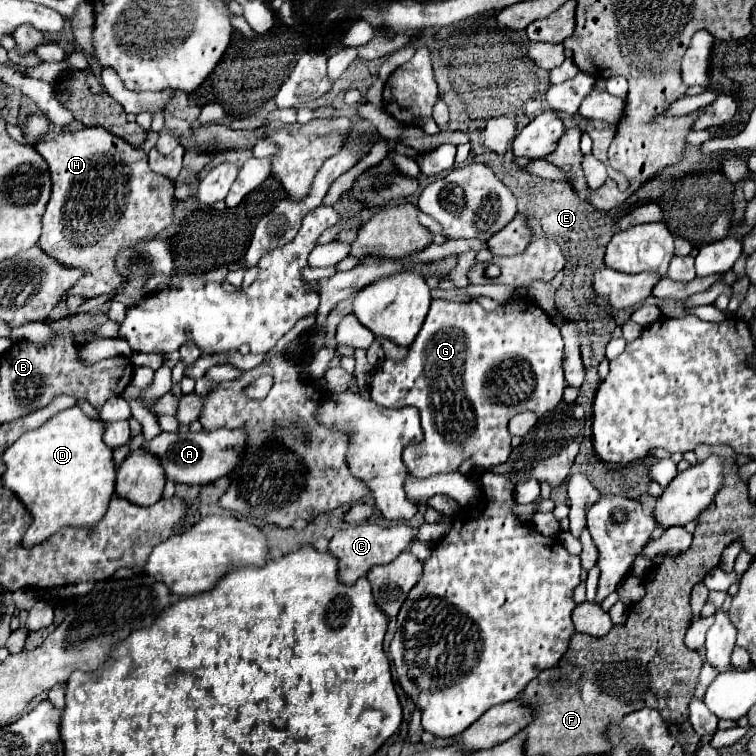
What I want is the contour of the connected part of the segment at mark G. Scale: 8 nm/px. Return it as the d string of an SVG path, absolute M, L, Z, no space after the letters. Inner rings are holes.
M531 299L519 303L505 303L495 311L485 311L477 301L453 303L433 301L427 319L415 337L405 361L383 361L373 375L371 399L387 409L415 407L421 413L421 427L425 441L405 449L405 465L409 473L425 479L439 473L455 473L461 463L471 459L479 469L493 469L505 463L511 455L511 437L507 423L513 415L533 411L543 415L555 409L563 397L563 339L559 327L551 323L549 315Z

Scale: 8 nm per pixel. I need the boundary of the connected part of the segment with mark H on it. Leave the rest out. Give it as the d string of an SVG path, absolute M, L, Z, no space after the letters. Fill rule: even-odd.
M85 127L73 133L61 133L49 141L43 141L35 149L49 163L53 179L53 193L43 215L43 233L39 247L61 263L67 263L71 267L85 267L87 273L81 281L75 283L69 293L85 297L111 293L113 289L123 285L121 275L117 275L113 267L117 251L137 239L155 237L173 223L173 181L149 169L147 153L143 149L129 145L125 139L101 127Z

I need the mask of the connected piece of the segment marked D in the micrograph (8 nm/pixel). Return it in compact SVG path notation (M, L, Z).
M77 405L69 407L55 417L51 417L39 429L23 433L9 449L7 449L7 471L1 477L1 483L21 499L21 503L33 515L33 525L27 529L23 545L33 547L53 537L63 527L93 527L97 525L115 493L115 463L113 449L103 441L105 423L101 419L87 417Z

